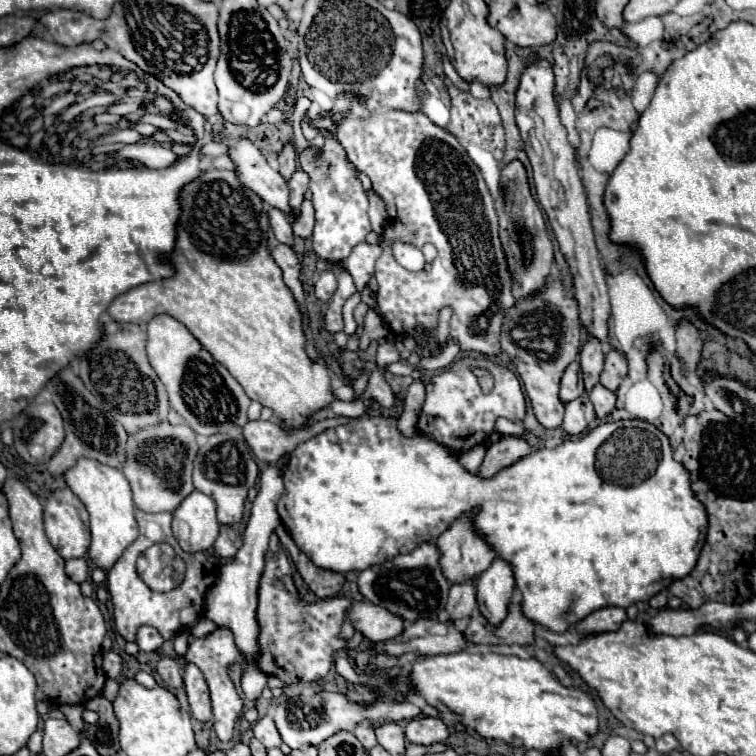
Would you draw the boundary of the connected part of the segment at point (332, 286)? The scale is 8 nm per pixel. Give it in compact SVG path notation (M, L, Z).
M323 270L315 282L315 296L321 300L321 302L327 302L335 290L337 290L337 278L335 278L335 272L333 270Z

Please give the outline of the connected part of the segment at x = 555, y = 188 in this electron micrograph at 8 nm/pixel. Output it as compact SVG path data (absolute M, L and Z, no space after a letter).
M547 60L531 64L521 74L515 118L521 130L521 138L525 142L525 152L533 166L533 180L535 180L539 204L549 216L561 252L569 262L569 270L573 276L573 292L579 302L581 322L583 326L587 326L591 336L599 338L601 342L607 342L607 318L611 314L611 306L609 306L609 294L605 284L605 270L601 266L601 256L595 246L583 184L575 168L577 154L569 146L567 132L559 120L559 110L553 98L553 70Z

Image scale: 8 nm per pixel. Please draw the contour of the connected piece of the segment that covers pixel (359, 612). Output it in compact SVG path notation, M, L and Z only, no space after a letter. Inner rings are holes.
M353 602L349 608L349 618L355 630L361 630L365 638L373 642L385 642L401 634L405 628L405 620L397 618L397 614L389 614L383 606L373 606L373 602Z

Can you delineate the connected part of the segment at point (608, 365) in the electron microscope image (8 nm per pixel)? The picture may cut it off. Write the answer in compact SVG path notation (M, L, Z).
M609 348L607 358L605 358L605 368L601 372L601 384L615 392L625 376L627 376L625 354L619 352L617 348Z

